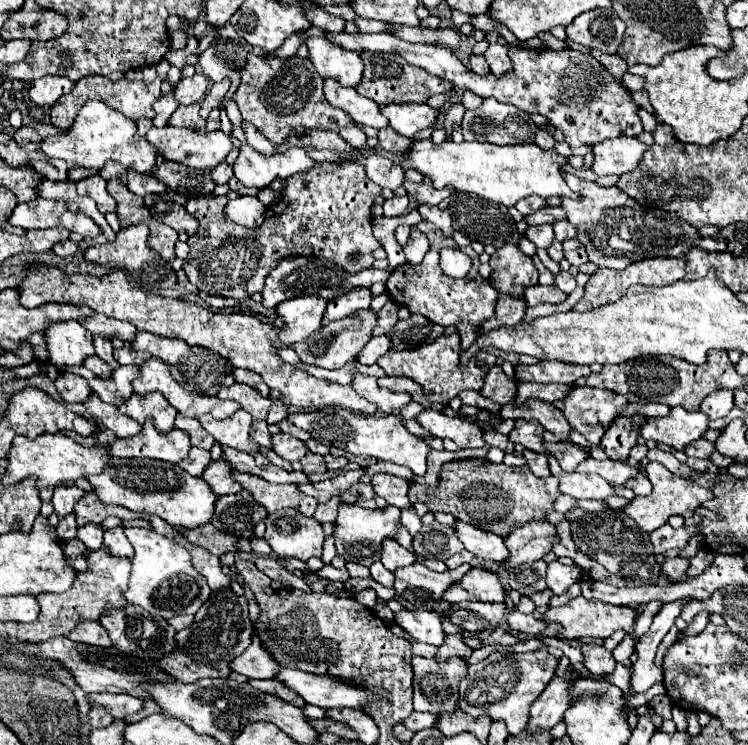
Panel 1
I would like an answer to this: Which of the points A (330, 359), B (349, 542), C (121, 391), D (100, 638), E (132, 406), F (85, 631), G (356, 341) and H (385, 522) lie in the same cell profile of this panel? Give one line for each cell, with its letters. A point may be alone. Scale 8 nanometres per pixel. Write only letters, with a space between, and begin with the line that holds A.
A G
B H
C
D F
E

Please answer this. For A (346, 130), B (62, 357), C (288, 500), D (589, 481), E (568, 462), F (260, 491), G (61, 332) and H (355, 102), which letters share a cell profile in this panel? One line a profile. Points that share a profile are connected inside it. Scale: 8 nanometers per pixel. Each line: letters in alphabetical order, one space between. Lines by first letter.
A
B G
C F
D
E
H

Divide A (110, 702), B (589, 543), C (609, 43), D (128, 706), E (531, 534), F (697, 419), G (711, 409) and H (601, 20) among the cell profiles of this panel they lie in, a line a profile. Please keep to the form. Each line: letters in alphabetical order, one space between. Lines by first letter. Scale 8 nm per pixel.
A D
B
C H
E
F
G

